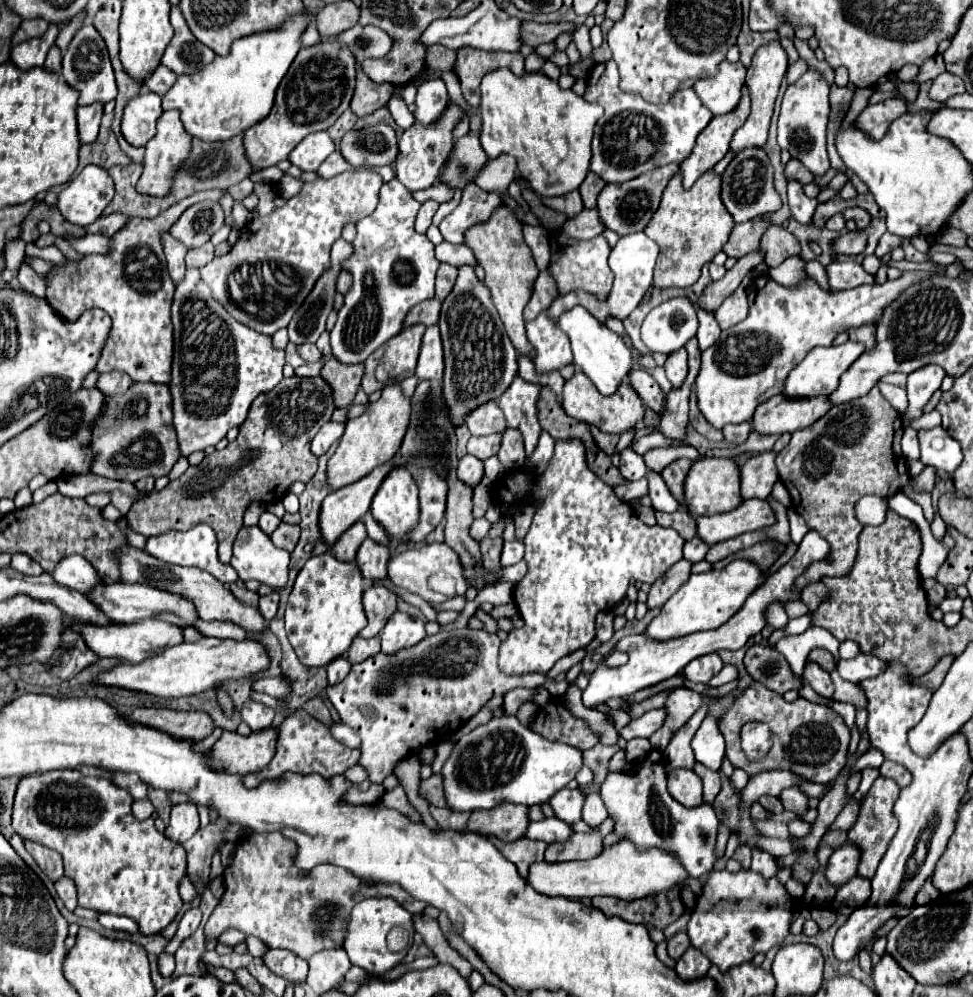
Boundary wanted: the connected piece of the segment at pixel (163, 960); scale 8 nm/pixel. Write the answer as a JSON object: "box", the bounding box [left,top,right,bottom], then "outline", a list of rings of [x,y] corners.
{"box":[157,953,175,977],"outline":[[[159,953],[157,963],[159,963],[159,973],[161,973],[163,977],[171,977],[171,975],[173,975],[173,971],[175,971],[175,957],[173,957],[173,955]]]}

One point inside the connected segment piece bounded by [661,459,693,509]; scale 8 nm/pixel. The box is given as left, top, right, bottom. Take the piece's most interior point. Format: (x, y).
(674, 475)

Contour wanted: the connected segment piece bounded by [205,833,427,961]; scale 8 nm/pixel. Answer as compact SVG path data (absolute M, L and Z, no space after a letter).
M251 833L241 839L231 865L223 873L225 893L205 925L207 937L219 937L227 927L235 927L245 935L255 935L269 949L289 949L307 961L317 951L343 945L351 907L359 899L393 897L401 901L409 913L421 913L427 907L427 903L415 901L399 885L365 883L337 865L319 865L311 871L303 871L293 865L293 861L295 843L281 833Z

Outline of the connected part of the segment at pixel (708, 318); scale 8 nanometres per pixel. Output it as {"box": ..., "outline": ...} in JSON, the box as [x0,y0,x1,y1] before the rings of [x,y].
{"box":[697,309,719,351],"outline":[[[697,309],[697,317],[699,317],[699,331],[697,331],[697,339],[699,339],[699,349],[705,351],[707,347],[711,347],[717,339],[719,339],[719,325],[715,321],[715,317],[703,309]]]}

